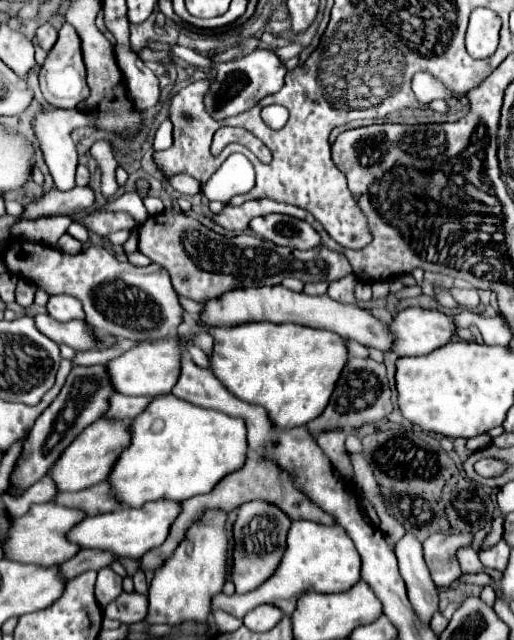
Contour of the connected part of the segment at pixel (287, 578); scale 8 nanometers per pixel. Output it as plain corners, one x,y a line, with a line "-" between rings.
295,521
287,533
287,549
273,577
269,577
261,587
245,595
229,597
219,593
217,597
213,597
213,611
223,609
235,617
243,617
247,611
267,603
267,605
275,605
281,611
287,611
285,615
291,615
295,611
295,601
303,593
307,591
343,593
351,589
359,579
361,579
359,553
353,547
353,541
347,537
347,533
341,527
337,525
325,527
313,521

